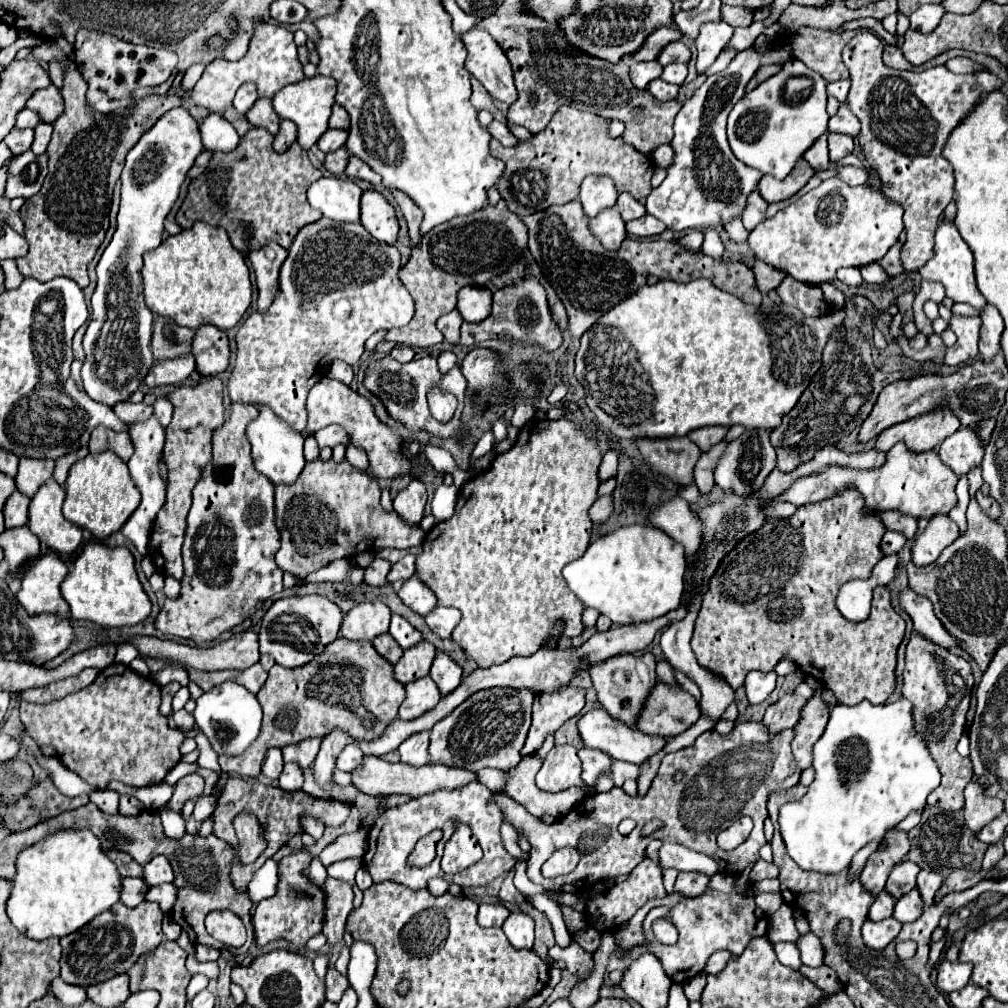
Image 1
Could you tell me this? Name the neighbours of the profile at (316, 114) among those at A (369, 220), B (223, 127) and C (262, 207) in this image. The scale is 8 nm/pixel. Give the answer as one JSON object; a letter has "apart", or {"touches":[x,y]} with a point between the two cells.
{"A":"apart","B":"apart","C":{"touches":[301,147]}}

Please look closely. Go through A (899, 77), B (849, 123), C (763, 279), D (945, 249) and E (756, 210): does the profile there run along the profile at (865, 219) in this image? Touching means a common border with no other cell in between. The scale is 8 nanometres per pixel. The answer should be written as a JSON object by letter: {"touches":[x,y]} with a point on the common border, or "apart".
{"A":{"touches":[899,203]},"B":"apart","C":{"touches":[772,266]},"D":"apart","E":{"touches":[757,225]}}

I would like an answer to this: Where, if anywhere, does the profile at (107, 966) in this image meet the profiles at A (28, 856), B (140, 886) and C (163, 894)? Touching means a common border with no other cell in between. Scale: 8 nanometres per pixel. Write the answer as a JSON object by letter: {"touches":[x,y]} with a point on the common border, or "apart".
{"A":{"touches":[90,921]},"B":{"touches":[129,906]},"C":{"touches":[158,905]}}

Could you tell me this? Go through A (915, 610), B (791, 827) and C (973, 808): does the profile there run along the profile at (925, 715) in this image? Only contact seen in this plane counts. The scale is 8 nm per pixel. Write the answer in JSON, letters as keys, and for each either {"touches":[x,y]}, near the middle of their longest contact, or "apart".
{"A":{"touches":[931,640]},"B":{"touches":[925,747]},"C":{"touches":[963,793]}}

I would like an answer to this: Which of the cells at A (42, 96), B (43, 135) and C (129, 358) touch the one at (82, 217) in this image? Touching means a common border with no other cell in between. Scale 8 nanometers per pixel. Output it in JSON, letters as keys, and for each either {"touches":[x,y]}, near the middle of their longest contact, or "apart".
{"A":{"touches":[63,105]},"B":{"touches":[51,135]},"C":{"touches":[141,137]}}

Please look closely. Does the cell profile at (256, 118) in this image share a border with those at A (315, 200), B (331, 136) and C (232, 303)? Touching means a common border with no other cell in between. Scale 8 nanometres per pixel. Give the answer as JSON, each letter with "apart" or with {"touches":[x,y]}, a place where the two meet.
{"A":"apart","B":"apart","C":"apart"}

